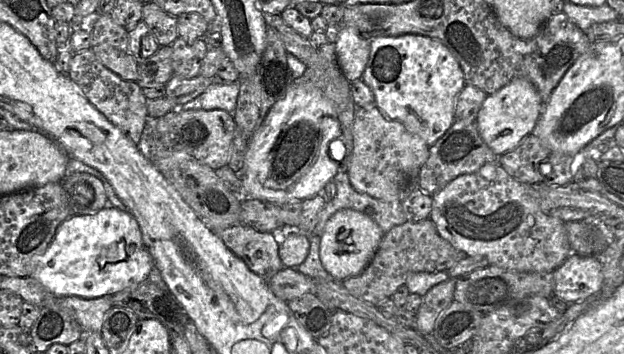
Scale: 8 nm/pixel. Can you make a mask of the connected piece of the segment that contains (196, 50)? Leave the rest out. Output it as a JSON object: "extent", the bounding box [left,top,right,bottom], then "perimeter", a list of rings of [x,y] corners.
{"extent":[171,38,208,78],"perimeter":[[[177,38],[171,45],[173,48],[173,71],[175,76],[192,78],[200,75],[200,68],[208,48],[200,38],[192,43]]]}

